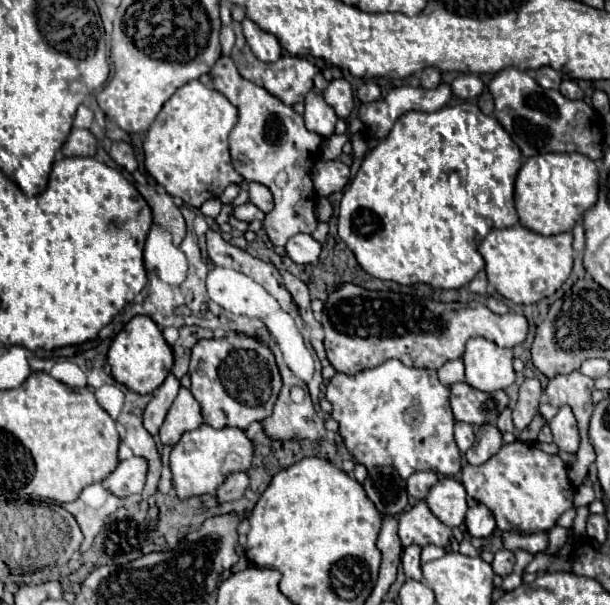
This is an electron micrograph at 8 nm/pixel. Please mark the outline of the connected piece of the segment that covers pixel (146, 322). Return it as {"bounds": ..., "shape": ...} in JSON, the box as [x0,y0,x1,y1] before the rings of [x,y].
{"bounds":[108,315,174,395],"shape":[[[136,315],[114,337],[108,349],[108,365],[112,369],[112,377],[118,383],[144,395],[144,393],[154,393],[164,383],[164,379],[172,371],[174,353],[166,343],[166,339],[162,337],[160,327],[148,315]]]}

